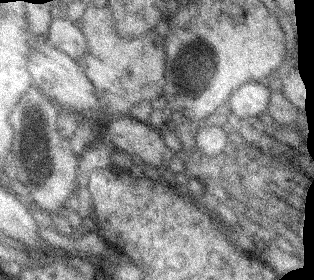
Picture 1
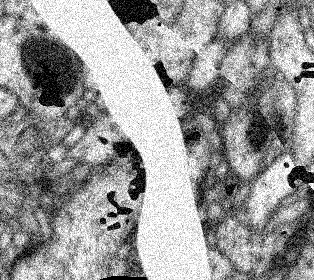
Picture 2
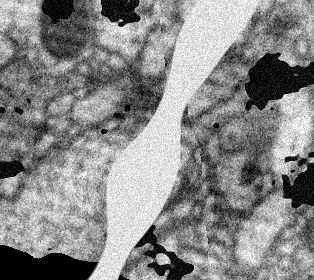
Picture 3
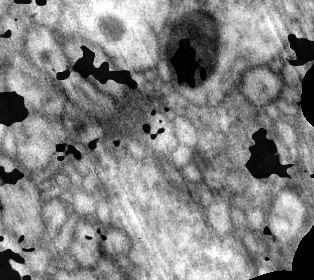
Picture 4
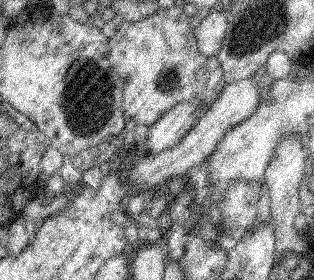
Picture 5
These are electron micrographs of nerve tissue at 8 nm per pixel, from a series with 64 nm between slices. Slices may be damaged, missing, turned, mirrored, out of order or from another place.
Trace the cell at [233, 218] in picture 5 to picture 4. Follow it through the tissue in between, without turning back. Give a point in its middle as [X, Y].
[36, 140]

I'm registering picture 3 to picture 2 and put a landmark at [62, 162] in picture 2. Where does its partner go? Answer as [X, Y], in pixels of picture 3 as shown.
[66, 114]

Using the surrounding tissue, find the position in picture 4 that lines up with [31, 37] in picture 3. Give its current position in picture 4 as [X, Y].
[228, 66]

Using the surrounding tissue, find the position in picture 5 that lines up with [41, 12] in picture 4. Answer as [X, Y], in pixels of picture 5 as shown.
[236, 68]

